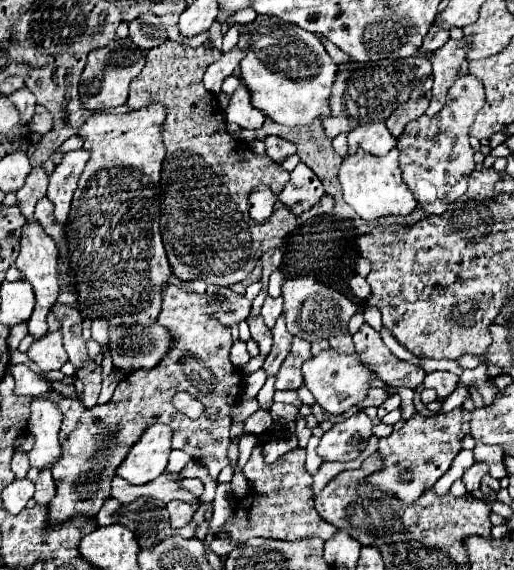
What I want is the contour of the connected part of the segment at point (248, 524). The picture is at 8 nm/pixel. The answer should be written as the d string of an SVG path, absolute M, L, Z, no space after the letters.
M262 445L254 447L252 457L244 467L244 475L248 479L248 493L236 499L238 503L234 505L234 513L224 523L224 533L230 543L240 545L250 537L272 537L286 541L320 537L326 541L336 533L336 527L318 517L314 509L312 475L306 473L304 461L306 461L304 449L294 449L276 463L268 465L264 463Z

